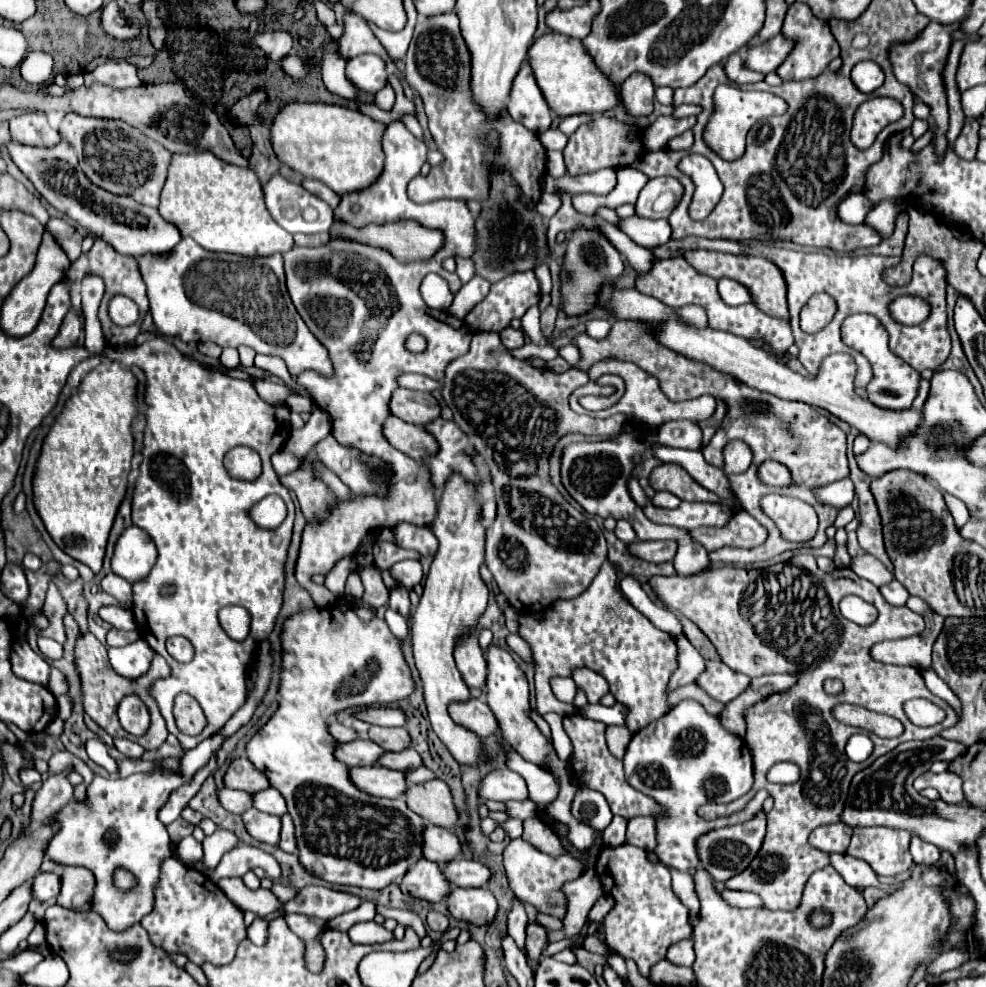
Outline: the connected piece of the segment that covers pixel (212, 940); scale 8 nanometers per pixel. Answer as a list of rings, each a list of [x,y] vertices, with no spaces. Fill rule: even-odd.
[[[174,857],[162,863],[154,911],[142,919],[142,925],[148,931],[152,945],[170,953],[182,953],[196,965],[206,961],[212,965],[230,963],[238,943],[246,939],[242,909],[238,909],[204,873],[182,865]]]

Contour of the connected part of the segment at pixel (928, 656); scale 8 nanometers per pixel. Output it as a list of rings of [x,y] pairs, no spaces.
[[[910,597],[906,607],[924,617],[926,629],[920,635],[914,635],[908,639],[876,643],[870,649],[870,657],[880,663],[928,669],[932,664],[932,645],[934,645],[938,633],[942,631],[944,617],[934,613],[928,607],[928,603],[924,603],[920,597]]]

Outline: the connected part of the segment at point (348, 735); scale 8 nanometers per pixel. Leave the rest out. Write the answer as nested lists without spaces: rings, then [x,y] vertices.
[[[332,721],[332,723],[330,723],[330,733],[332,733],[334,739],[340,741],[340,743],[348,743],[348,741],[358,739],[358,733],[356,733],[352,727],[346,727],[346,725],[338,723],[338,721]]]

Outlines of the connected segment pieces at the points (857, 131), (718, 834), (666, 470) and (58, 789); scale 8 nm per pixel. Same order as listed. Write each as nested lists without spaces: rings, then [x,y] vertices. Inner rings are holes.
[[[874,97],[870,101],[864,101],[856,113],[854,113],[854,127],[852,127],[852,143],[858,149],[868,149],[876,135],[890,125],[892,121],[898,121],[904,115],[904,107],[900,101],[890,97]]]
[[[760,811],[752,821],[746,821],[742,825],[722,827],[714,829],[712,833],[706,833],[698,839],[698,855],[702,861],[702,867],[714,877],[714,881],[728,881],[732,875],[742,873],[752,859],[756,857],[756,851],[760,851],[760,845],[764,841],[766,833],[766,815]]]
[[[664,463],[656,467],[650,475],[650,483],[656,491],[670,491],[682,501],[700,501],[700,503],[724,503],[730,509],[734,509],[734,497],[722,499],[716,497],[716,493],[710,493],[708,489],[700,487],[680,465]]]
[[[66,769],[58,775],[50,775],[48,781],[42,785],[42,789],[36,793],[32,801],[32,813],[30,813],[30,825],[42,823],[46,817],[54,815],[58,809],[62,809],[72,797],[74,797],[74,787],[66,779],[66,775],[72,769]]]

